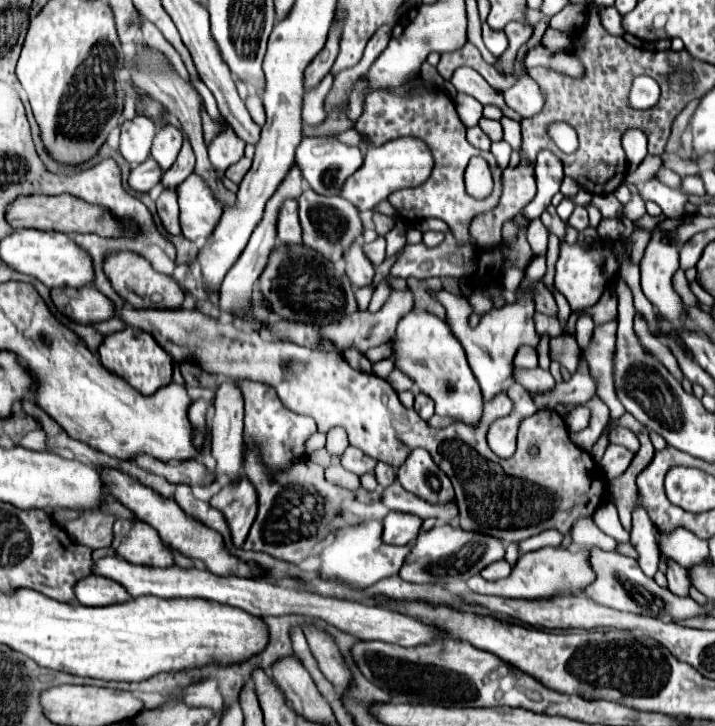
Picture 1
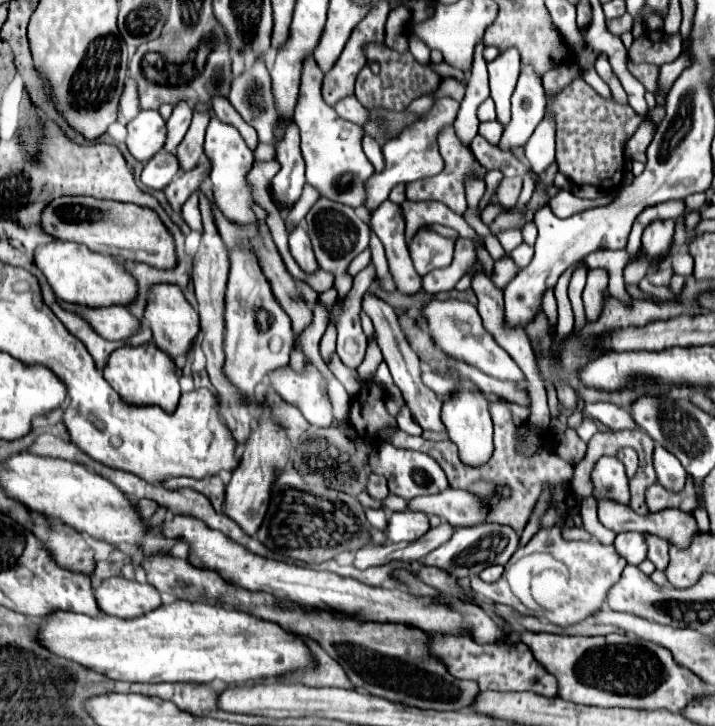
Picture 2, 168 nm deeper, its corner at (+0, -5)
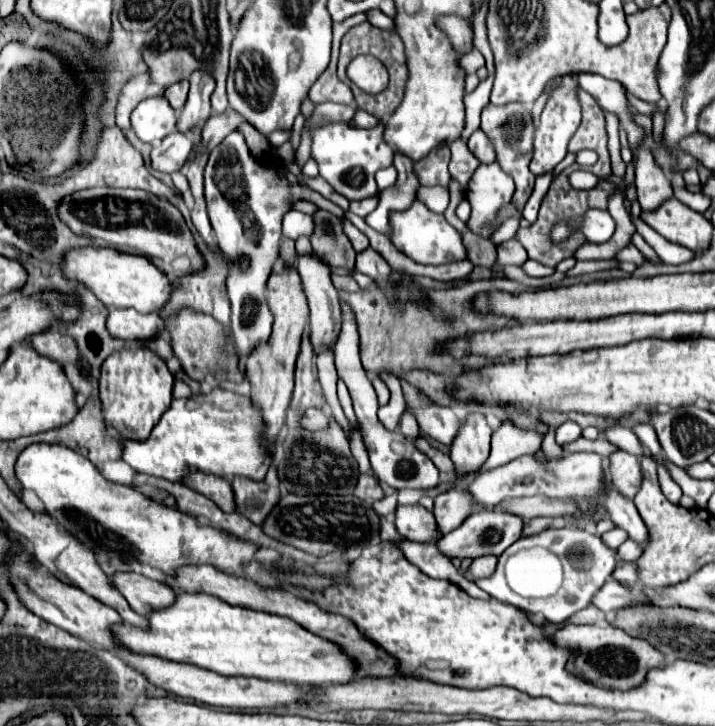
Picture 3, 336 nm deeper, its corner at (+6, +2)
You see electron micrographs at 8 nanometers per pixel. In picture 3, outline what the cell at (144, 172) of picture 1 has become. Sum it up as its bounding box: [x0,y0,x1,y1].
[152,131,192,173]

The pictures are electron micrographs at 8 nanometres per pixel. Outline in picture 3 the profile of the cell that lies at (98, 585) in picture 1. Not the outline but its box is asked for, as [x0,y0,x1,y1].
[112,573,176,615]

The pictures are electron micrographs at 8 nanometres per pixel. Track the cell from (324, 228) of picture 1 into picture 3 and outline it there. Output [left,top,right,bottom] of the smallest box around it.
[312,209,354,269]

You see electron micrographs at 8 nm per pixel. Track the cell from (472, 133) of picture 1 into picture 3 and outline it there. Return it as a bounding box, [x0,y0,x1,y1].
[468,129,496,163]

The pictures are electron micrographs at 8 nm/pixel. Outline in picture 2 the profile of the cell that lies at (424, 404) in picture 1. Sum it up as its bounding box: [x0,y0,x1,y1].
[362,292,444,432]

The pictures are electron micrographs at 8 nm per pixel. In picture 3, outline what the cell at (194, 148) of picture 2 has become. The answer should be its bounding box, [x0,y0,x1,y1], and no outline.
[178,71,216,133]

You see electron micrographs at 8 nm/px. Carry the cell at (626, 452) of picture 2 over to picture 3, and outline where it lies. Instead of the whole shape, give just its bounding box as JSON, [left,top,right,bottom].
[610,451,640,499]

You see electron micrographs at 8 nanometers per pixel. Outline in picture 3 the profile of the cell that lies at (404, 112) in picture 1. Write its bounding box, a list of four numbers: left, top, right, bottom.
[414,147,450,187]

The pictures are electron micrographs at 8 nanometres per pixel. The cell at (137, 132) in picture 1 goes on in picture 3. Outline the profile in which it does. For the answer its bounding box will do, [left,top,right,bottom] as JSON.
[130,95,178,145]

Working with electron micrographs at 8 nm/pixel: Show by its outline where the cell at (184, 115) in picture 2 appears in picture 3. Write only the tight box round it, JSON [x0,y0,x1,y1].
[164,79,188,109]

